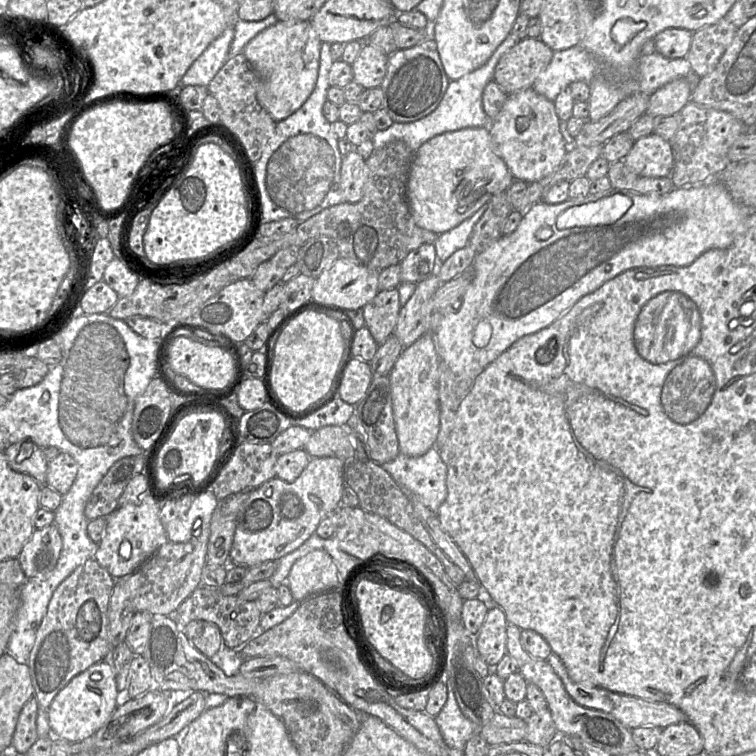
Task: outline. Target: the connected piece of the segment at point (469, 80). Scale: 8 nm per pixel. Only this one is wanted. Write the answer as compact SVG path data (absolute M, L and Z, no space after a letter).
M510 33L484 65L458 80L450 80L441 102L427 116L414 122L393 122L386 130L377 130L371 135L374 149L379 149L392 140L402 140L416 152L422 144L440 134L464 128L489 127L493 119L490 119L483 110L483 90L493 80L495 67L502 55L518 42L518 37Z

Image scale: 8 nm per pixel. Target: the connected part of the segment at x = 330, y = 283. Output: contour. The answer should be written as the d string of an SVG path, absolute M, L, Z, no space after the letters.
M339 257L315 278L310 300L347 310L363 309L380 291L378 273Z

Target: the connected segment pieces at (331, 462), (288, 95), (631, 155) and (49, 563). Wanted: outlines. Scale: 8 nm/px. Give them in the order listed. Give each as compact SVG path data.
M312 457L300 476L292 483L274 477L253 489L236 514L236 528L229 556L229 565L253 567L266 561L278 561L300 547L320 521L341 505L344 489L345 462L336 457Z
M308 20L277 21L245 46L243 54L258 76L257 100L276 122L294 113L312 93L318 77L321 44Z
M650 134L636 140L623 161L629 170L639 176L670 177L674 167L674 154L669 141Z
M51 524L34 530L17 559L27 579L46 578L56 567L61 551L61 535Z

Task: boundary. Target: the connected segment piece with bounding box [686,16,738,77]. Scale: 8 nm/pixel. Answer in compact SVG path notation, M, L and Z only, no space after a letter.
M724 16L718 22L692 32L691 46L686 58L699 77L706 76L715 68L737 29Z

